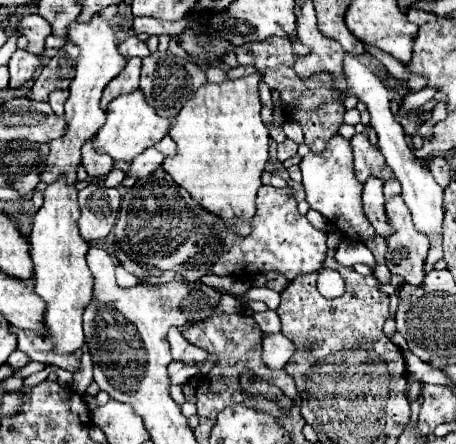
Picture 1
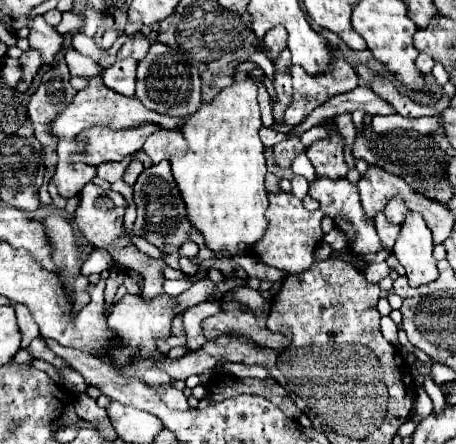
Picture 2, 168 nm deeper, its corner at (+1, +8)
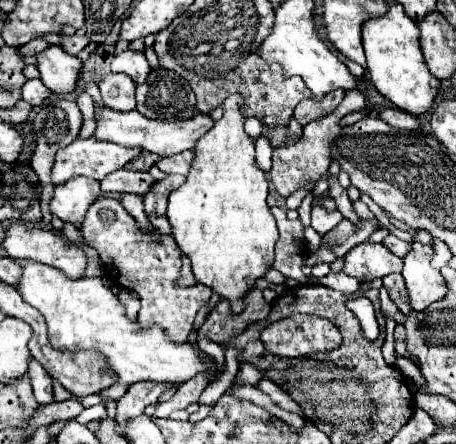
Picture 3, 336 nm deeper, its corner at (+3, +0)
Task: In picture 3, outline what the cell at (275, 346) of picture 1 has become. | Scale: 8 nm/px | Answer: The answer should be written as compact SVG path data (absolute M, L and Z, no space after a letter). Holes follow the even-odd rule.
M99 198L89 208L81 232L85 242L99 252L107 276L115 278L123 288L135 290L139 294L139 322L145 328L149 324L157 324L167 332L171 340L185 342L193 330L195 314L209 302L211 290L201 284L199 288L183 288L175 284L179 280L181 268L181 252L177 250L175 240L167 234L161 234L159 230L143 232L135 218L115 198Z

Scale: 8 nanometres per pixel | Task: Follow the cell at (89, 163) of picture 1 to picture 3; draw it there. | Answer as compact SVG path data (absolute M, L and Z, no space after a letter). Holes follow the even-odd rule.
M117 170L117 172L113 172L101 180L101 190L105 194L129 192L129 194L145 196L145 192L149 192L149 188L153 188L153 184L155 184L155 180L151 178L149 172Z

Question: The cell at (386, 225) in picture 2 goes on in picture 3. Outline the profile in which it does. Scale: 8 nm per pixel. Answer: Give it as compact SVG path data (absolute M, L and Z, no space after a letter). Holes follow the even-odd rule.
M389 234L389 236L383 240L383 244L385 244L395 256L399 256L399 258L403 258L403 256L407 256L407 254L411 252L411 244L399 240L399 238L393 236L393 234Z

